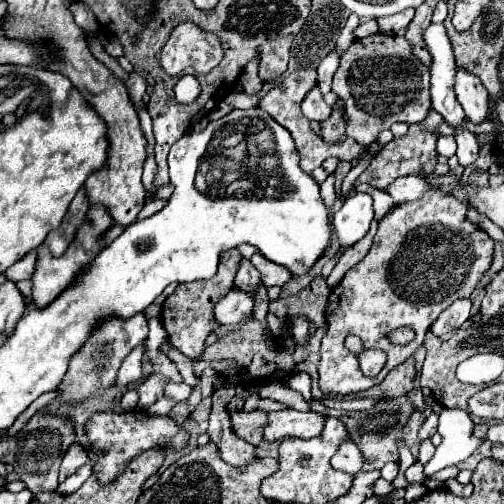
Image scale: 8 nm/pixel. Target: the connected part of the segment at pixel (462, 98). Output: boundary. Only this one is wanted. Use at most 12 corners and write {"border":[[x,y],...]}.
{"border":[[456,67],[456,97],[466,119],[488,117],[488,91],[466,67]]}

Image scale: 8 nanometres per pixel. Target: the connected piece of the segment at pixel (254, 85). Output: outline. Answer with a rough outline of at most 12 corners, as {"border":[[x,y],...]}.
{"border":[[249,62],[238,86],[246,93],[258,93],[262,81],[258,77],[259,62]]}

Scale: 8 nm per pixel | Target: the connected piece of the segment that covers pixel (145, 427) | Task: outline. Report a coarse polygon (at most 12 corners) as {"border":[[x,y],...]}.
{"border":[[138,409],[94,413],[88,441],[106,455],[94,463],[102,485],[154,445],[182,449],[188,433],[168,417]]}

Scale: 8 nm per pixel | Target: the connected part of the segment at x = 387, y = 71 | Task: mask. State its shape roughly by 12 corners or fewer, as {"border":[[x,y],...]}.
{"border":[[398,35],[356,39],[334,75],[346,135],[370,145],[430,109]]}

